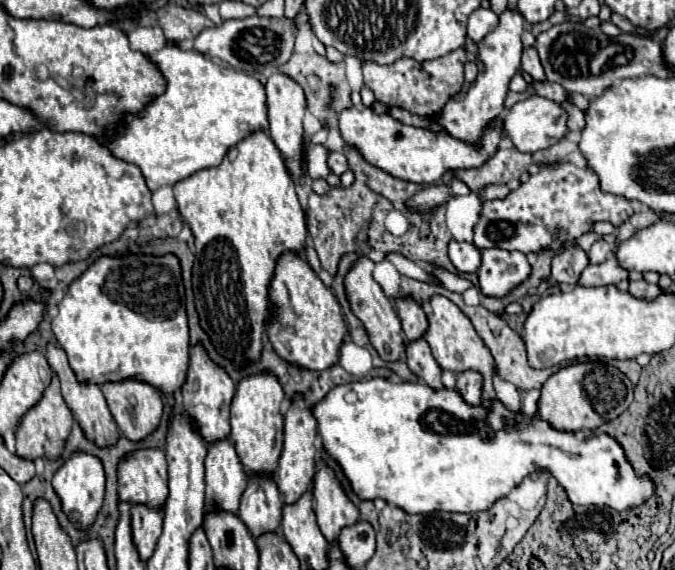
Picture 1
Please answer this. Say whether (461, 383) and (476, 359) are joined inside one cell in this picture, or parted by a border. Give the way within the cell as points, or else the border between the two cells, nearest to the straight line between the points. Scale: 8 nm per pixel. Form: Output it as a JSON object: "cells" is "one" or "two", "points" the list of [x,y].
{"cells":"two","points":[[458,374],[468,370],[475,370],[476,372],[479,372],[482,375],[483,382],[481,405]]}

